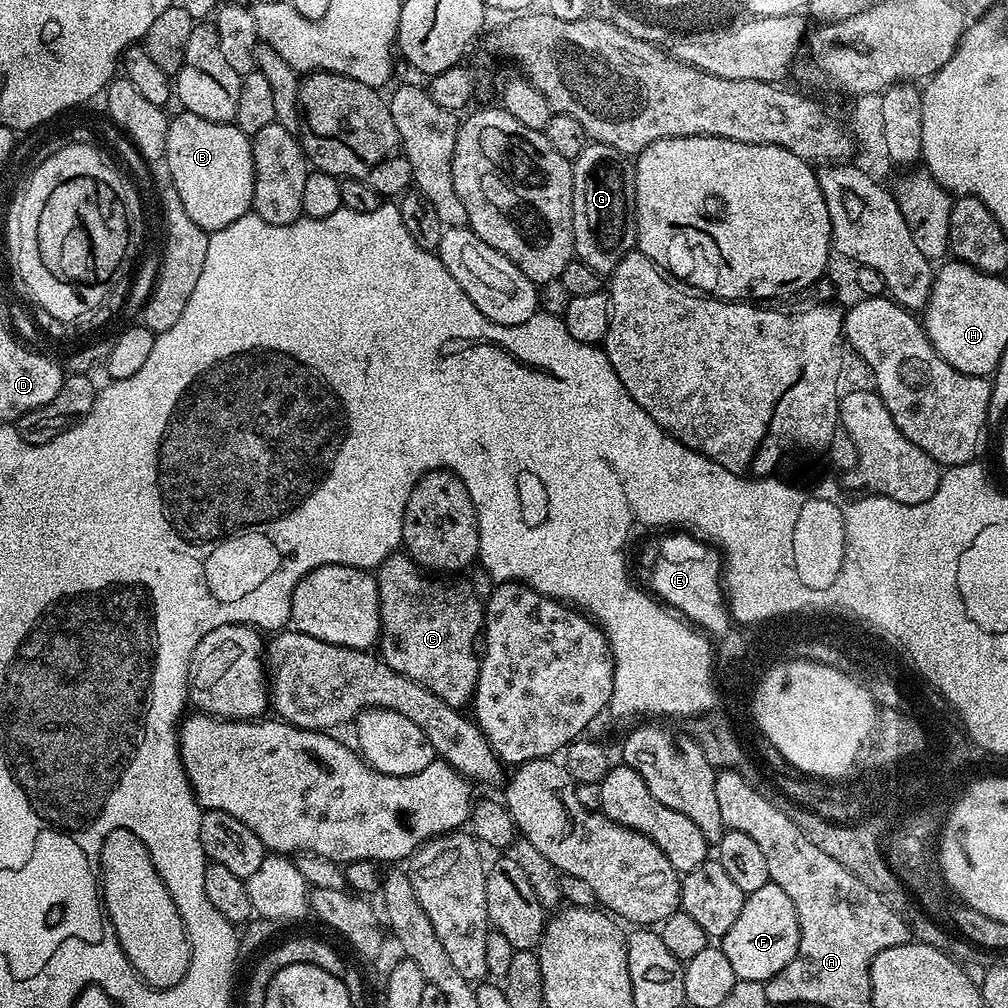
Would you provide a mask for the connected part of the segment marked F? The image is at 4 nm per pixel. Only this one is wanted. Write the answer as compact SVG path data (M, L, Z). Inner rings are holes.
M769 883L762 890L754 890L744 897L742 914L734 921L734 926L726 930L722 938L722 947L726 958L730 958L730 966L734 966L737 980L769 980L782 966L794 958L798 950L798 942L802 933L798 926L798 914L794 910L794 902L786 895L782 886Z

